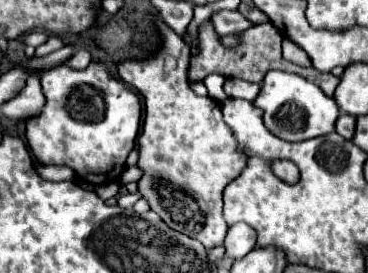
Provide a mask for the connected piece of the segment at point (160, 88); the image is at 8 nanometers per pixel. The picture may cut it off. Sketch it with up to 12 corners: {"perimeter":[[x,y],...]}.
{"perimeter":[[189,45],[121,61],[145,101],[139,193],[207,249],[243,171],[219,103],[191,91]]}

